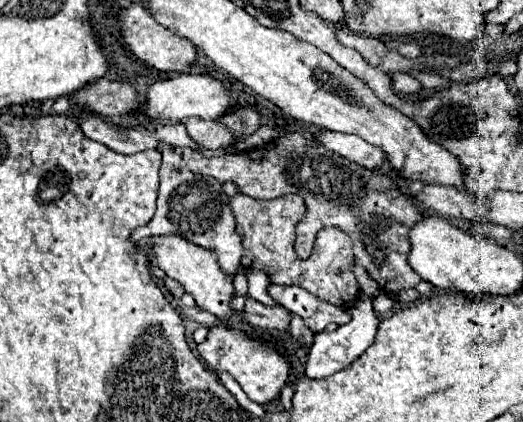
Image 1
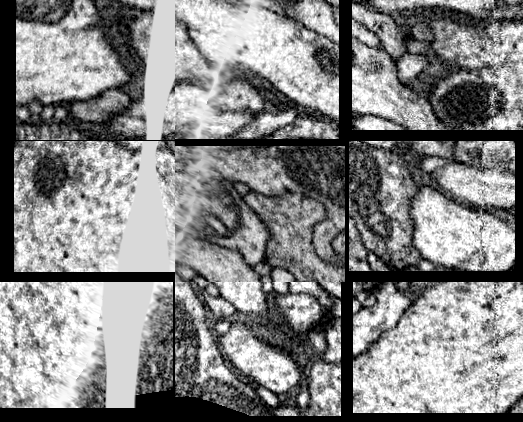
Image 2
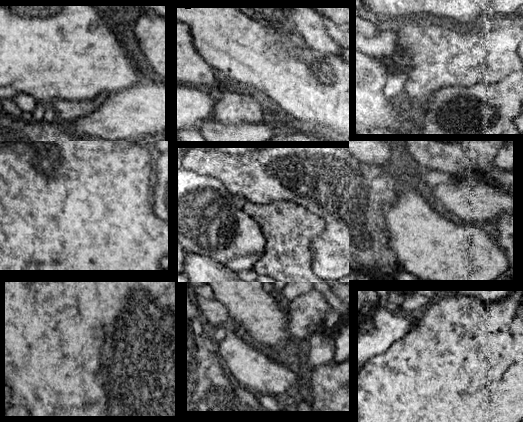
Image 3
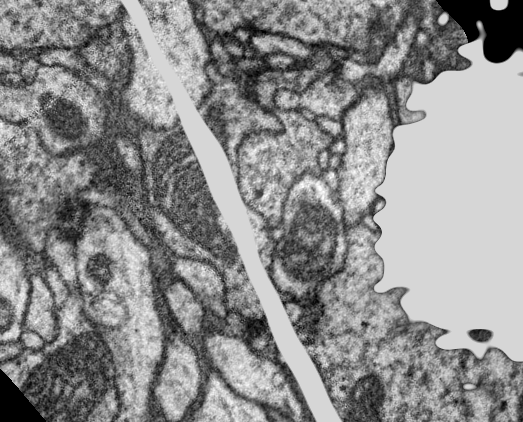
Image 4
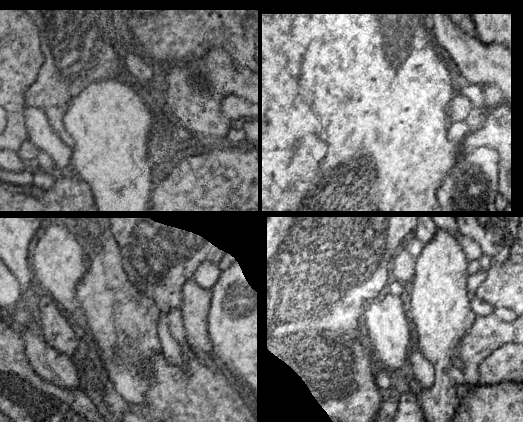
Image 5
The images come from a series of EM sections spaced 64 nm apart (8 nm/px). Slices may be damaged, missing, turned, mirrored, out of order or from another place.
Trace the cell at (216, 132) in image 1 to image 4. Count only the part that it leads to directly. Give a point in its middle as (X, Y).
(208, 283)

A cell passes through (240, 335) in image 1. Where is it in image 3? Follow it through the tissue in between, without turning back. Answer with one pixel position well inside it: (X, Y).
(260, 374)

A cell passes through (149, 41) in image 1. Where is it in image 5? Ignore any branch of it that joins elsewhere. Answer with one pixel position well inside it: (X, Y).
(59, 266)

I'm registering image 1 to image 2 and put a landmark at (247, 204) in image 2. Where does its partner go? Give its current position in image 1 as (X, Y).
(236, 206)

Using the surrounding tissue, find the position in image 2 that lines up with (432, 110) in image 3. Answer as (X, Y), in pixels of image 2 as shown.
(440, 99)

